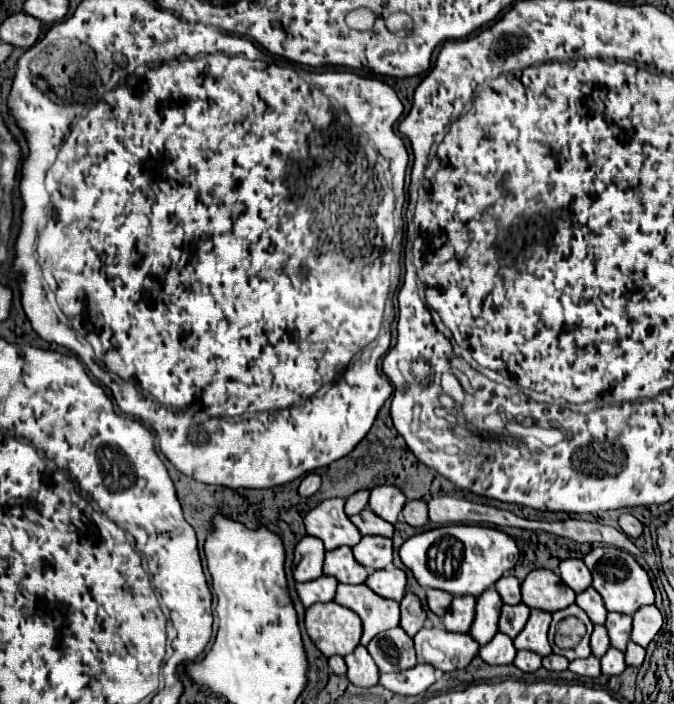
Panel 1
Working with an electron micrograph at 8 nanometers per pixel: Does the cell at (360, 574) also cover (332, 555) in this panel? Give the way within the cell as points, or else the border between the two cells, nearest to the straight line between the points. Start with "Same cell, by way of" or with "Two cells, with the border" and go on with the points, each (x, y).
Same cell, by way of (349, 566)

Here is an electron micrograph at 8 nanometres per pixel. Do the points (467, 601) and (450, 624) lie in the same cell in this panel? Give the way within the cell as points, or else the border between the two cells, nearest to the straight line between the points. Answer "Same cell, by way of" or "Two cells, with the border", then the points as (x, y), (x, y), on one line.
Same cell, by way of (465, 623)

